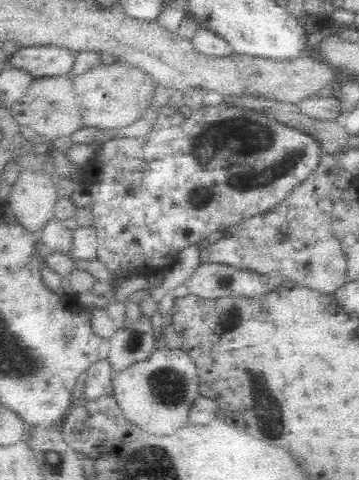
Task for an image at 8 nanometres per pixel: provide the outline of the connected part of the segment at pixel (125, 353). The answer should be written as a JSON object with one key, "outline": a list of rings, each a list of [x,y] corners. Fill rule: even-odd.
{"outline":[[[141,311],[136,320],[129,320],[127,325],[113,331],[108,340],[113,371],[145,359],[155,349],[155,331],[152,318]]]}

